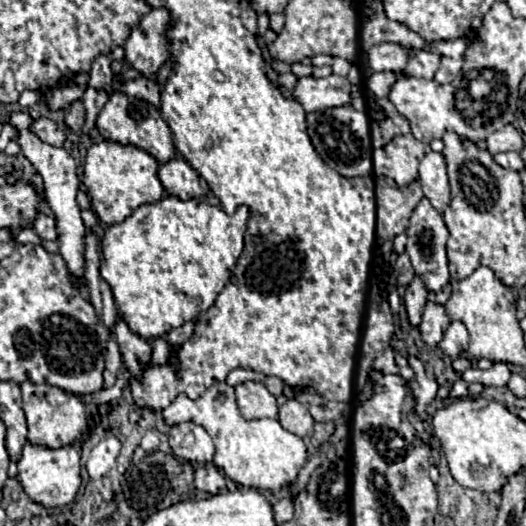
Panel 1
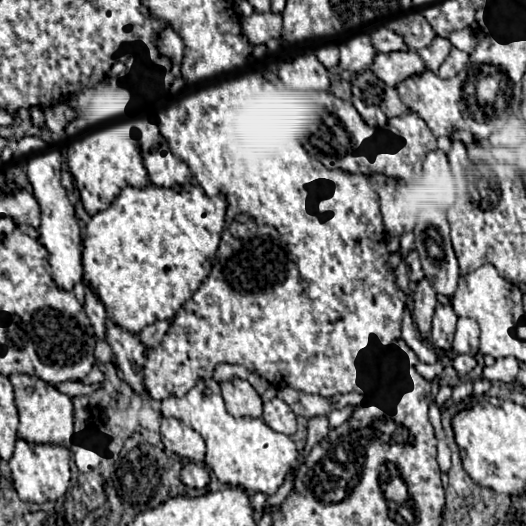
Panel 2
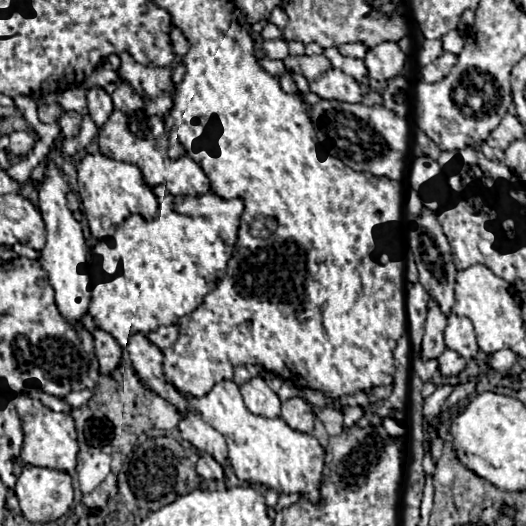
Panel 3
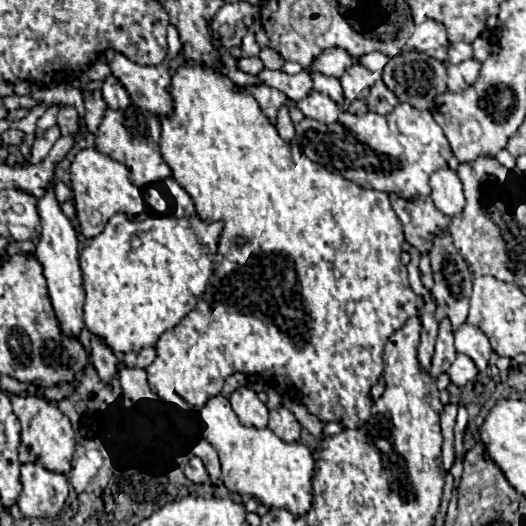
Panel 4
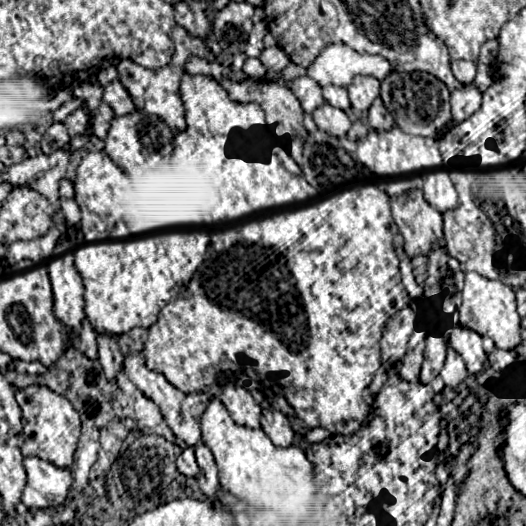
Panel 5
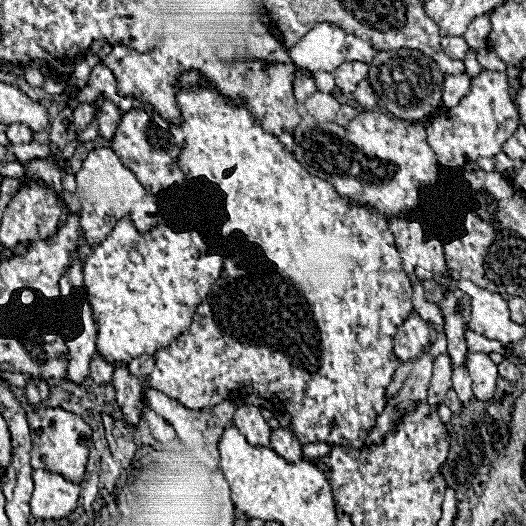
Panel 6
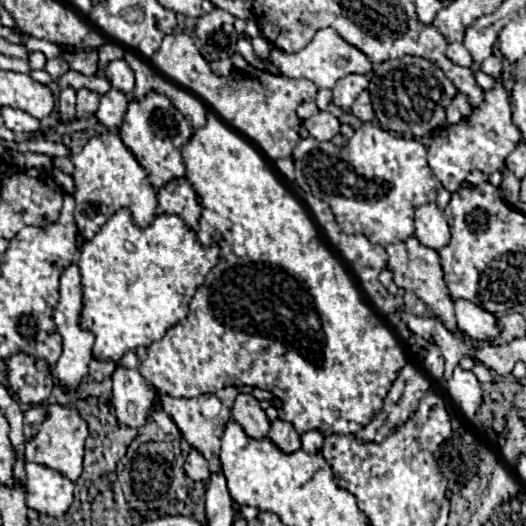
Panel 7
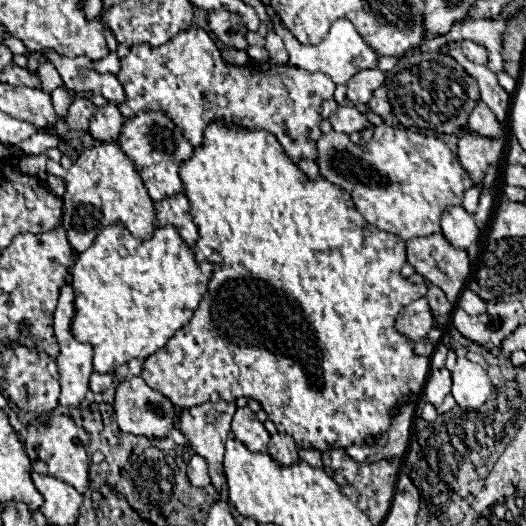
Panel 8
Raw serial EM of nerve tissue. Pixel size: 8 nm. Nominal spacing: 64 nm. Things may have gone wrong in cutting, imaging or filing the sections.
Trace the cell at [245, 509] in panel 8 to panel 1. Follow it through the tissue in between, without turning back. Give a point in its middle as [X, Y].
[258, 454]

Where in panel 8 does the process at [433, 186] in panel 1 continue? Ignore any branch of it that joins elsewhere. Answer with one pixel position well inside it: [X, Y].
[459, 230]

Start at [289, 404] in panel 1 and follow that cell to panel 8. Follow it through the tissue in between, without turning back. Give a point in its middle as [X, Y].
[283, 449]

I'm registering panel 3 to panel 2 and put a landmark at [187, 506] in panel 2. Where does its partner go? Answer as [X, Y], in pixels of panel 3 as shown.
[205, 499]

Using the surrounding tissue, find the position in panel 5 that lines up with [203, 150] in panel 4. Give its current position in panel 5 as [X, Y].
[211, 158]

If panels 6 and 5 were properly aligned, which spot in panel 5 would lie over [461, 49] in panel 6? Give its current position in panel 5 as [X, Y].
[473, 69]

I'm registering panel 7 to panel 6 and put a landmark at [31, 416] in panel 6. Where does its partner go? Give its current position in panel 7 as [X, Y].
[26, 408]

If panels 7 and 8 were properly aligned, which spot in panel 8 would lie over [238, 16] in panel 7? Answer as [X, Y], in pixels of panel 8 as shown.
[253, 9]

